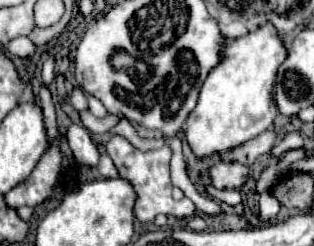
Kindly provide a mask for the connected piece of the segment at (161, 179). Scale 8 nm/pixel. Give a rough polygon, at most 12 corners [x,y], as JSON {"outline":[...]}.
{"outline":[[111,136],[107,154],[133,186],[135,216],[189,218],[195,204],[171,196],[171,150],[141,152]]}

